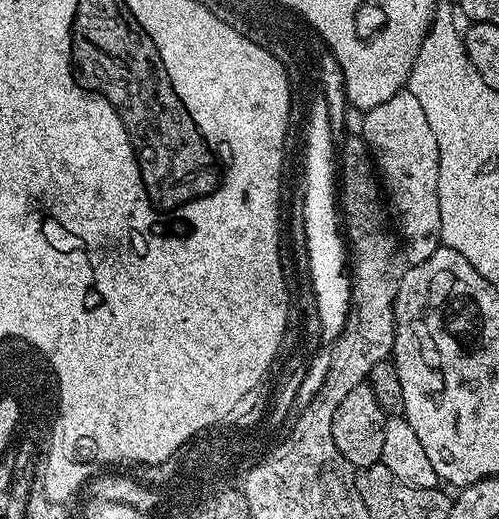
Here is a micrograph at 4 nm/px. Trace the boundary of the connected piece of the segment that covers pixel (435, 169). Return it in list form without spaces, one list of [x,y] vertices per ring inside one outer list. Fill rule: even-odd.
[[[407,91],[396,93],[391,99],[387,99],[387,103],[379,103],[379,107],[366,109],[364,112],[361,136],[364,137],[365,145],[377,167],[383,193],[387,198],[387,209],[395,222],[400,248],[409,265],[418,265],[423,263],[423,259],[431,259],[431,255],[442,248],[439,223],[439,143],[431,132],[431,123],[427,123],[427,115],[419,104],[419,99],[415,99],[415,95]]]

